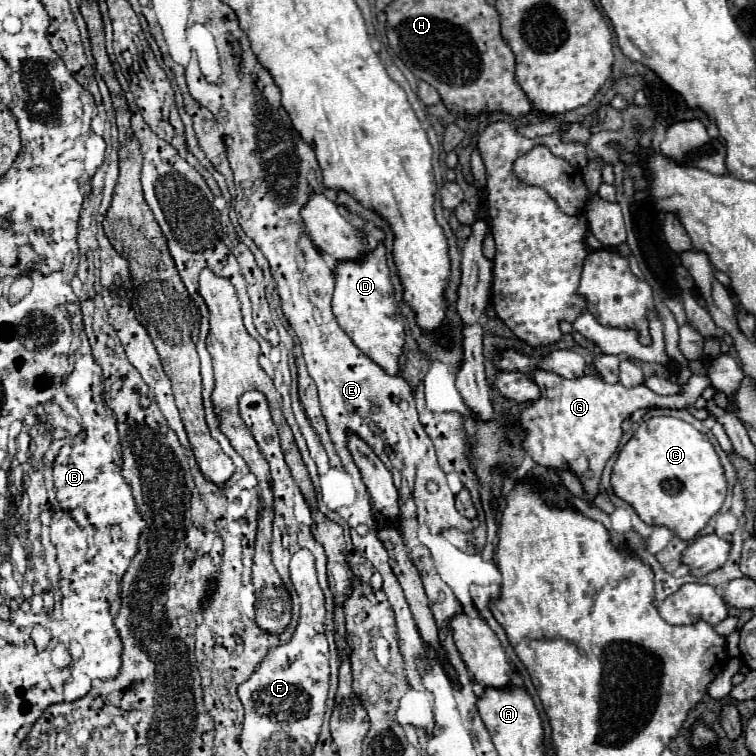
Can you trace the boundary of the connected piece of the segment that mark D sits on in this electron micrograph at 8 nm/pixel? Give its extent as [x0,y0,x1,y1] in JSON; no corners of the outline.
[332,243,404,375]

